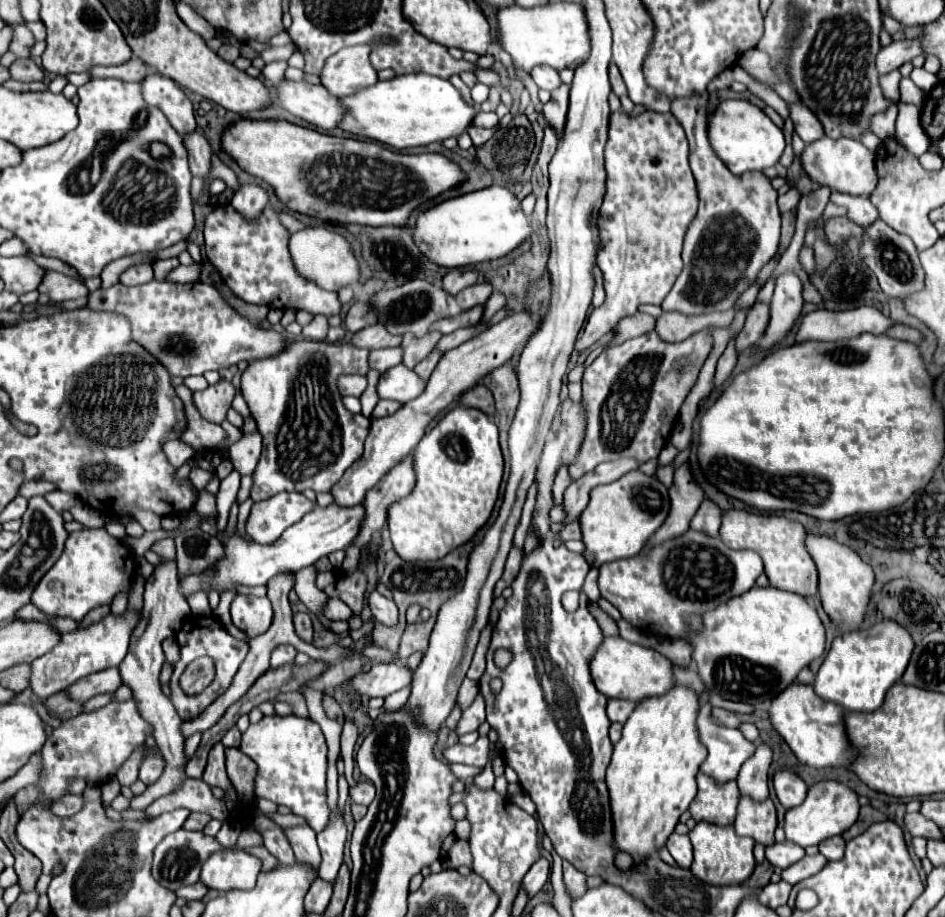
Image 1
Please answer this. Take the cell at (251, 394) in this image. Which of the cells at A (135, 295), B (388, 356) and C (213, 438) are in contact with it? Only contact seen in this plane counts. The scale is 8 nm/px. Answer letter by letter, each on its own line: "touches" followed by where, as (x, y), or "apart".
A: touches (270, 355)
B: touches (367, 360)
C: apart

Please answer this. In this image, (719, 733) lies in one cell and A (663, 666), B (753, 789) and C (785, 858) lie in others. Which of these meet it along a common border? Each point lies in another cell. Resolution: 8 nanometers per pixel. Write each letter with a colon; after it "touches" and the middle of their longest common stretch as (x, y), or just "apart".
A: apart
B: touches (744, 761)
C: apart

